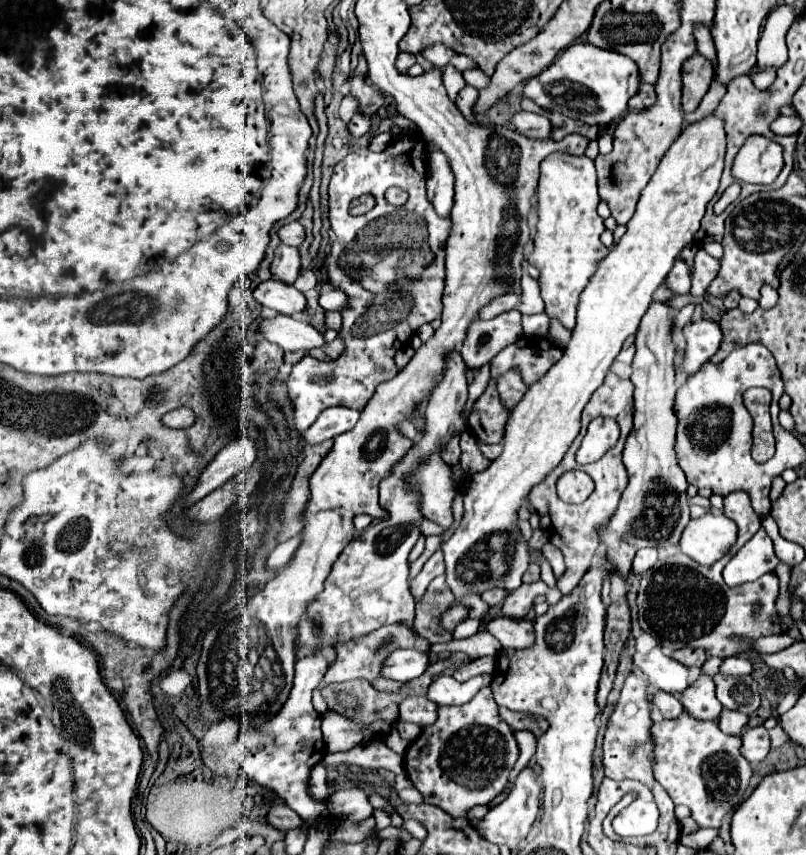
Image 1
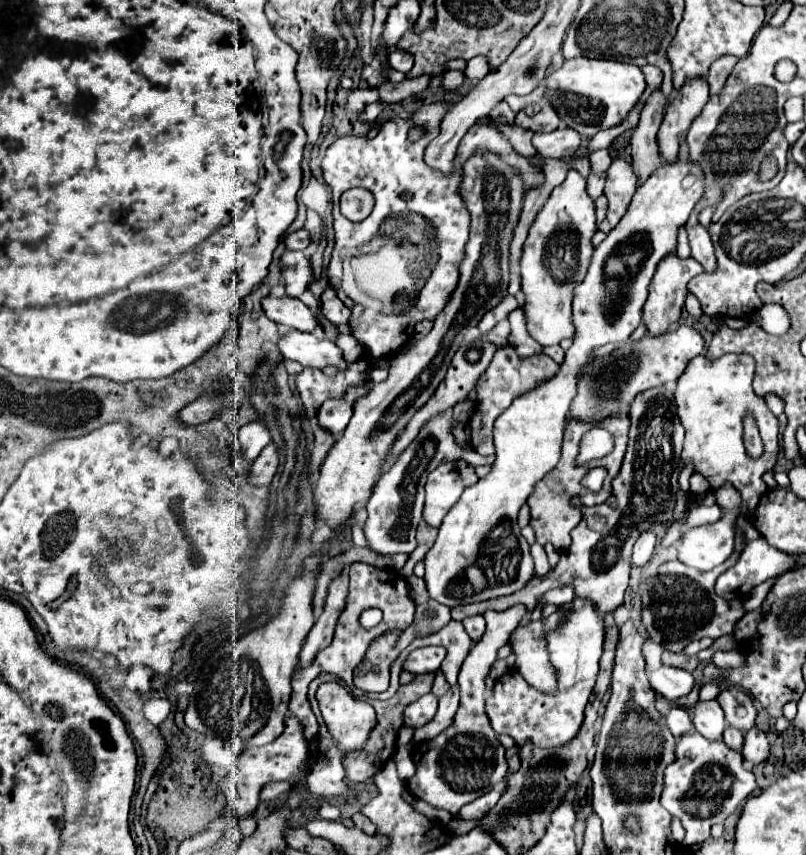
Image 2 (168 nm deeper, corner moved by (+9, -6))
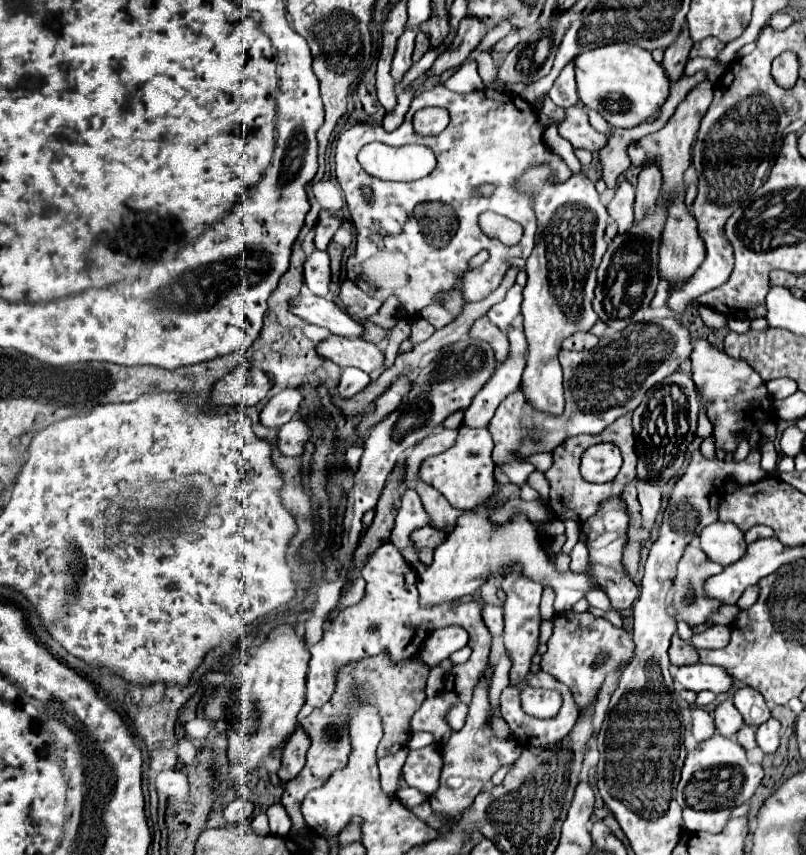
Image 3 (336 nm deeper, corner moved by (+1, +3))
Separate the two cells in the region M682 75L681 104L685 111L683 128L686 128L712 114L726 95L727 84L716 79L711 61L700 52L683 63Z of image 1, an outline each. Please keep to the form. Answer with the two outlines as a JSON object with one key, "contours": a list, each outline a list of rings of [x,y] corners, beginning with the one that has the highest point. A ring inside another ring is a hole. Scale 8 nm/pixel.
{"contours":[[[[697,52],[683,63],[682,75],[682,110],[691,112],[700,106],[711,82],[716,79],[716,71],[711,61],[700,55],[700,52]]],[[[713,79],[710,84],[706,95],[702,99],[700,106],[697,107],[694,111],[685,112],[683,128],[689,127],[689,125],[696,123],[698,120],[704,119],[707,115],[712,114],[713,110],[718,107],[722,97],[726,95],[727,84],[719,82],[717,79]]]]}

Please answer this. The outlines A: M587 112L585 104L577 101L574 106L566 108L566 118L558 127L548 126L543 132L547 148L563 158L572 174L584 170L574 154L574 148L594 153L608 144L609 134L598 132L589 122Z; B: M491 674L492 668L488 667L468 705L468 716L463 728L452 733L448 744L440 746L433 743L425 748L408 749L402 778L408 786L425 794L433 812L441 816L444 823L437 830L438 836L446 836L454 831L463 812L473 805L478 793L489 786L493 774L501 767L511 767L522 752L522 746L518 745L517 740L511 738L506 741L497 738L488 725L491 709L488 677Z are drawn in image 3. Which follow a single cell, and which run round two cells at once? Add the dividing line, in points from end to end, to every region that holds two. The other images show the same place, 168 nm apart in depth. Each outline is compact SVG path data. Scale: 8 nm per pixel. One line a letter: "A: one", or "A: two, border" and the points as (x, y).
A: two, border (558, 127), (558, 133), (573, 148)
B: two, border (441, 746), (442, 767), (439, 784), (429, 798)

